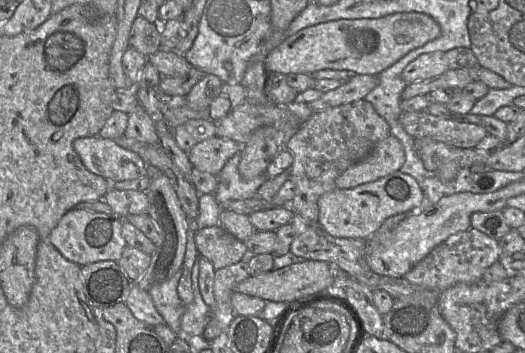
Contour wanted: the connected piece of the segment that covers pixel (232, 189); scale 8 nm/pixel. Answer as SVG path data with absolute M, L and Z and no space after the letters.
M238 152L227 161L218 174L219 184L214 195L220 204L255 197L259 187L268 179L266 173L250 180L242 178L238 171L240 160L241 152Z

